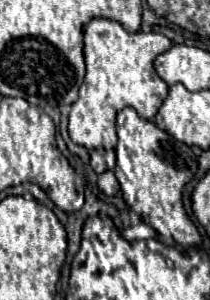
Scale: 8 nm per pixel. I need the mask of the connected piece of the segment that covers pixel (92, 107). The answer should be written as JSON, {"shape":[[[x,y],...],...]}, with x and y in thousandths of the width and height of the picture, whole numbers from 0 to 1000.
{"shape":[[[448,60],[400,93],[410,260],[381,320],[343,347],[324,440],[333,460],[400,493],[552,487],[552,380],[590,353],[629,353],[667,393],[724,400],[800,313],[800,280],[743,247],[724,207],[790,173],[819,140],[762,107],[600,107],[571,73],[524,60]]]}

